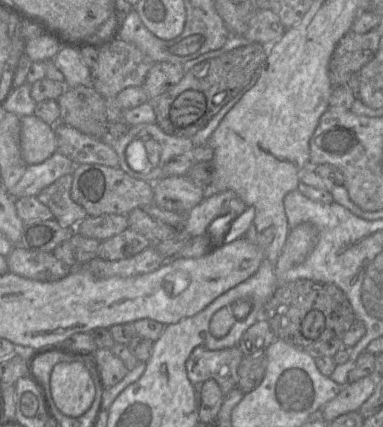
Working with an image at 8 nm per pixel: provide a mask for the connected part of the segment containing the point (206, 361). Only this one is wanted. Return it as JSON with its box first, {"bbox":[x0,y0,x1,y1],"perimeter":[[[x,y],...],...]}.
{"bbox":[186,346,243,405],"perimeter":[[[238,346],[209,350],[196,347],[186,361],[186,371],[195,389],[195,398],[200,405],[202,384],[207,379],[214,379],[223,395],[228,394],[238,384],[238,366],[243,358]]]}

